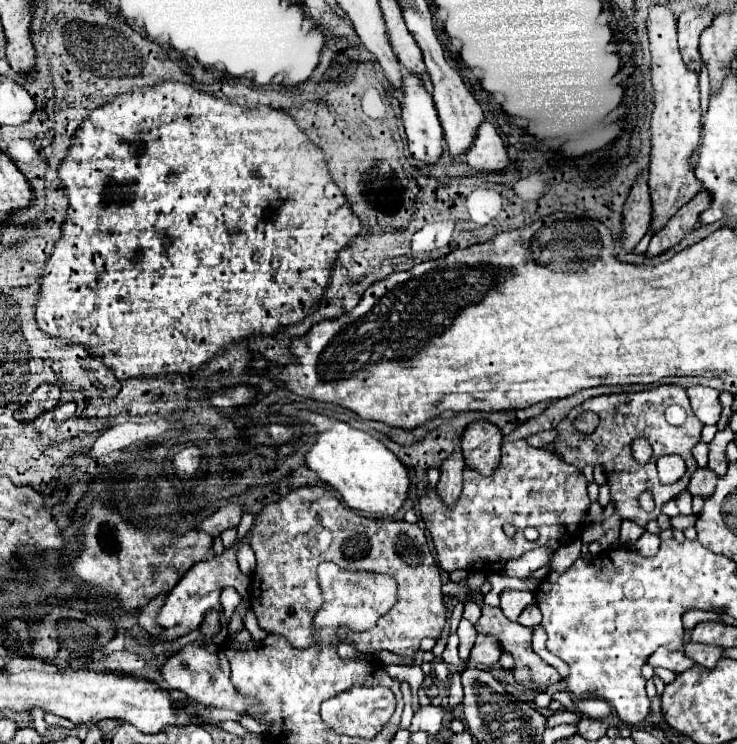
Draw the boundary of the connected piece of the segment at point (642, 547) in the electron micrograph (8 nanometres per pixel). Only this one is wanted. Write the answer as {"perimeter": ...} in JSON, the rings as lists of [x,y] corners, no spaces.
{"perimeter":[[[645,533],[635,545],[633,549],[639,551],[643,557],[653,557],[657,551],[659,551],[659,545],[661,545],[661,537],[655,535],[655,533]]]}

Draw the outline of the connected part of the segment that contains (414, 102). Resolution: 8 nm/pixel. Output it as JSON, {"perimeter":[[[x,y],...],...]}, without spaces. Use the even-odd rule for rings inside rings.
{"perimeter":[[[405,75],[403,77],[403,125],[405,125],[405,131],[407,131],[407,139],[409,139],[409,151],[411,155],[421,161],[423,165],[435,165],[439,163],[445,147],[443,147],[443,127],[439,123],[439,117],[437,117],[437,109],[435,109],[435,103],[429,95],[429,91],[425,89],[423,81],[417,77],[417,75]]]}

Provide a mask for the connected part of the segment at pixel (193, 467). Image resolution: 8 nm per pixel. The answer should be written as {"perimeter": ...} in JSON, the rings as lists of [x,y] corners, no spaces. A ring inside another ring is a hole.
{"perimeter":[[[193,445],[181,449],[173,459],[179,477],[183,477],[183,479],[189,479],[195,475],[199,461],[201,461],[201,451],[199,451],[199,447],[193,447]]]}

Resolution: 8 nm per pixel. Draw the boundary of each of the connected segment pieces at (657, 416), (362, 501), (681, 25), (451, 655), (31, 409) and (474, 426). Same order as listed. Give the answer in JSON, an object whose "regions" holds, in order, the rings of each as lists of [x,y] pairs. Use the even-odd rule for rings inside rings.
{"regions":[[[[659,385],[651,391],[643,391],[643,393],[629,393],[629,395],[603,395],[603,397],[593,397],[587,399],[585,403],[575,407],[579,413],[583,411],[595,411],[599,415],[599,427],[595,429],[593,435],[579,435],[573,429],[571,421],[561,421],[557,425],[557,437],[553,441],[555,445],[555,453],[561,457],[561,461],[575,465],[577,469],[583,469],[585,465],[601,465],[605,475],[609,475],[611,479],[607,479],[609,491],[611,491],[611,501],[615,503],[615,511],[619,513],[621,519],[629,519],[637,525],[647,525],[651,519],[655,519],[661,511],[661,505],[675,499],[681,491],[687,489],[697,463],[691,455],[691,449],[701,441],[701,429],[703,423],[697,419],[697,415],[693,413],[687,393],[683,387],[677,385]],[[669,405],[681,405],[687,411],[687,419],[681,425],[671,425],[665,419],[665,409]],[[635,437],[645,437],[649,439],[651,447],[653,447],[653,457],[647,463],[637,463],[633,459],[631,453],[631,443]],[[663,455],[681,455],[687,463],[687,473],[683,479],[679,479],[673,485],[661,485],[659,479],[655,479],[657,475],[657,467],[655,461]],[[649,491],[653,495],[653,501],[657,505],[657,511],[653,513],[645,513],[639,507],[639,495]]],[[[281,405],[281,411],[287,415],[297,415],[319,429],[317,443],[305,455],[307,467],[313,469],[321,481],[337,489],[351,509],[391,517],[403,507],[411,485],[409,469],[379,439],[325,415],[295,411],[291,405]]],[[[689,9],[677,19],[679,49],[685,65],[695,73],[701,73],[701,65],[703,65],[699,55],[699,37],[709,27],[709,23],[711,23],[709,13],[701,13],[701,9]]],[[[451,633],[451,635],[449,635],[449,641],[447,641],[447,647],[445,647],[443,655],[441,655],[441,659],[443,659],[445,663],[449,663],[449,665],[465,667],[465,661],[463,661],[463,659],[459,657],[459,653],[457,653],[457,645],[459,645],[459,639],[457,639],[455,633]]],[[[41,385],[41,387],[37,387],[37,391],[31,393],[29,403],[23,409],[19,409],[13,417],[21,423],[33,421],[41,413],[51,411],[59,403],[59,395],[61,395],[61,389],[57,385]]],[[[487,421],[471,423],[461,437],[465,465],[481,475],[491,475],[501,461],[501,441],[503,433],[497,425]]]]}

